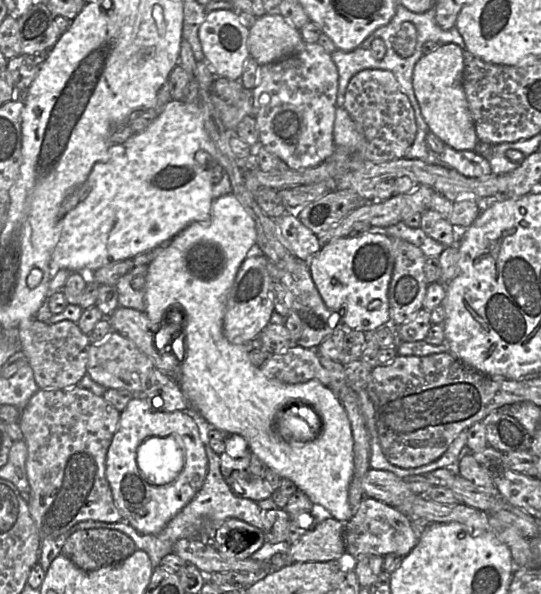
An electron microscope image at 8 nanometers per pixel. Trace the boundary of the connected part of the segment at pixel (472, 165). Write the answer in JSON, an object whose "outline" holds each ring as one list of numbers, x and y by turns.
{"outline":[[445,145,440,154,430,151,424,162,445,164,468,178,486,178,494,175,488,160,474,151,457,151]]}

